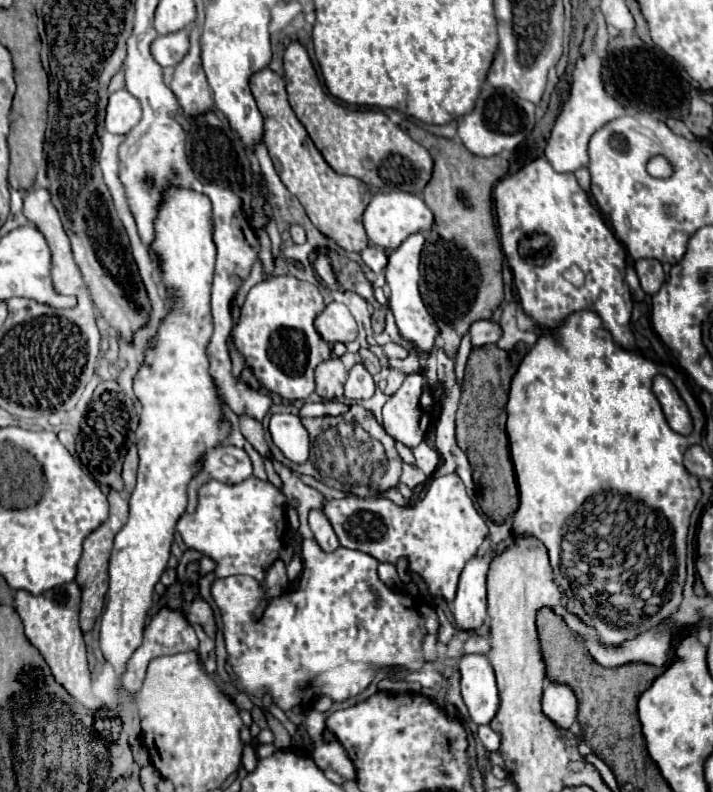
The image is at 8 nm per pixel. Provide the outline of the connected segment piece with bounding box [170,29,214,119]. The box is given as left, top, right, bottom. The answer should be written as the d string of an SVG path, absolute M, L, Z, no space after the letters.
M198 29L190 31L190 51L178 63L170 89L178 97L178 103L184 115L190 119L202 113L208 113L214 107L212 91L200 61L200 31Z

